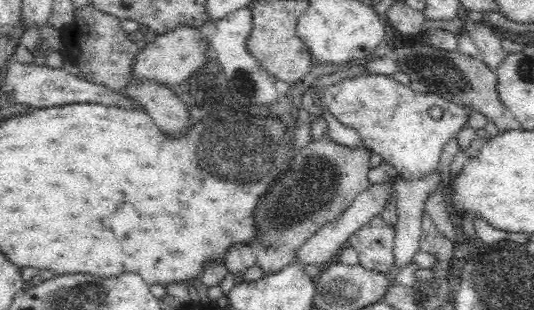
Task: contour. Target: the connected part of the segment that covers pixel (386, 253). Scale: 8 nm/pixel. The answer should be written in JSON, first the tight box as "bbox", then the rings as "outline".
{"bbox":[346,214,395,273],"outline":[[[376,214],[349,236],[346,246],[356,250],[363,268],[388,273],[394,264],[394,239],[395,227]]]}

